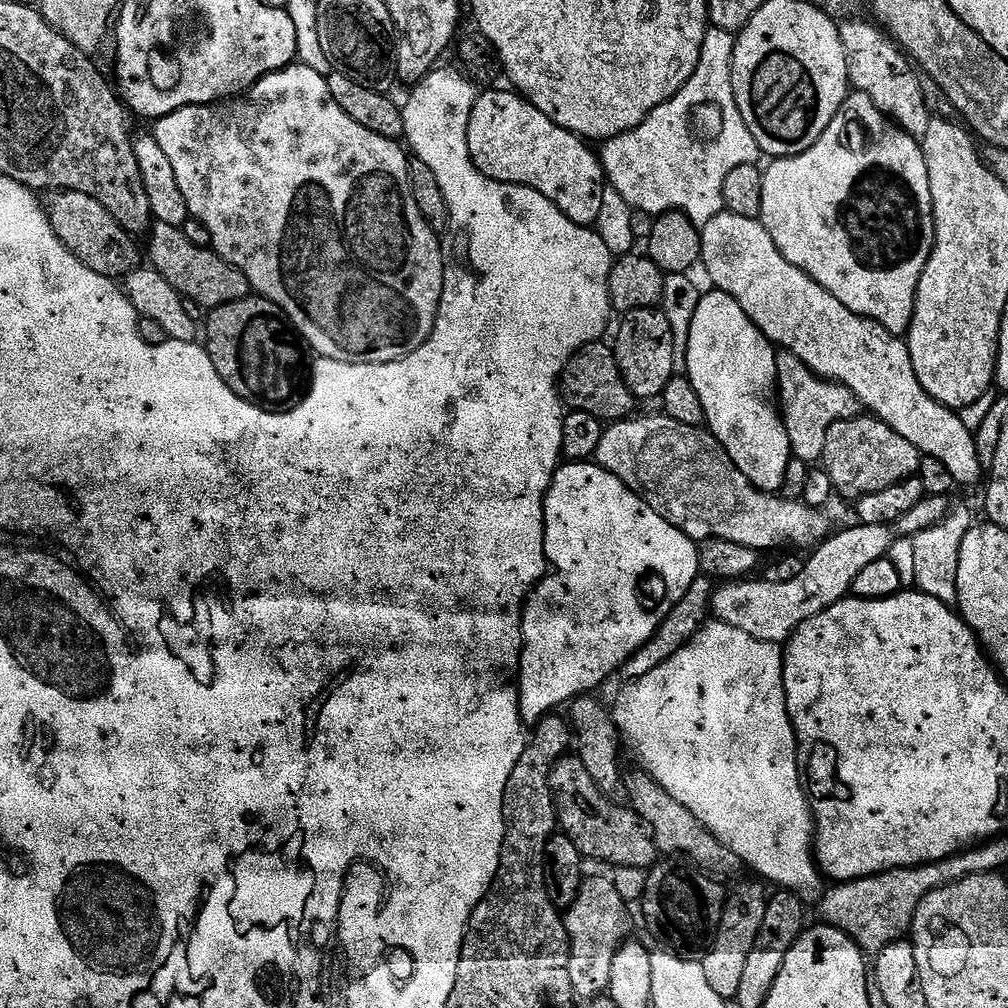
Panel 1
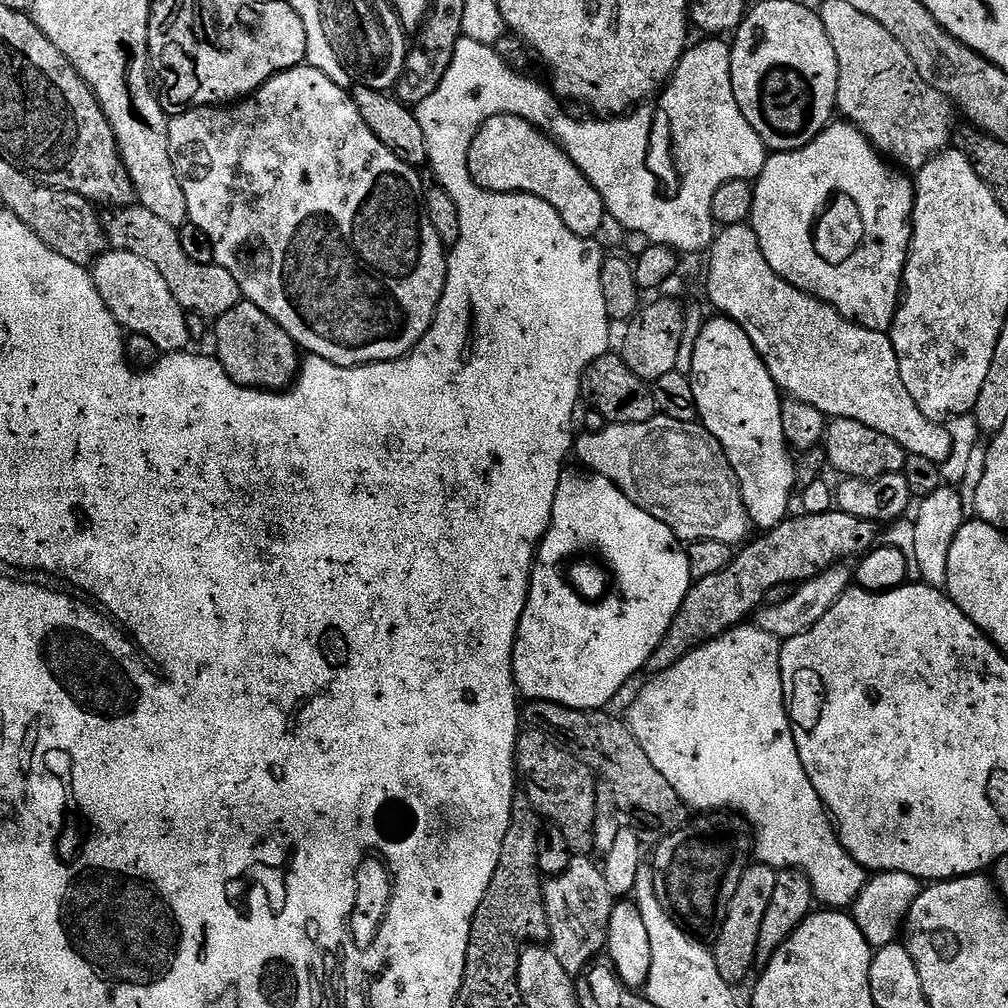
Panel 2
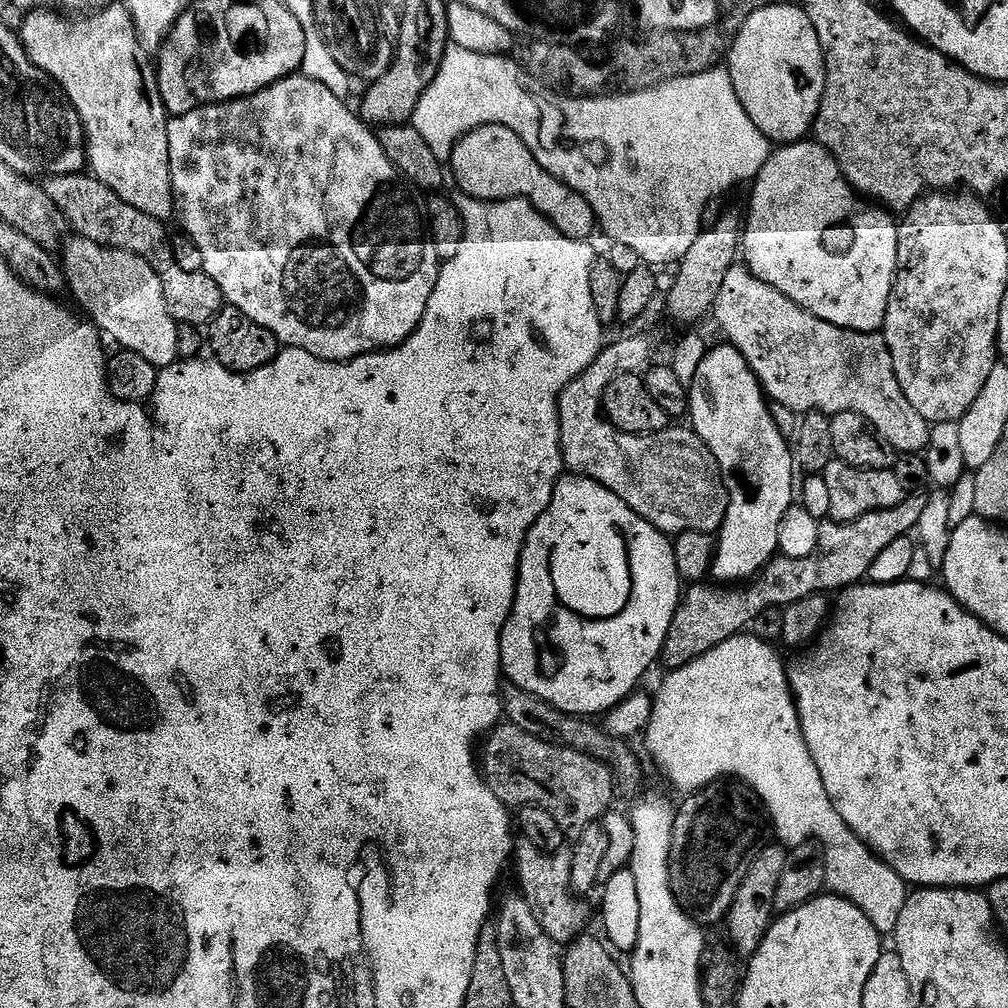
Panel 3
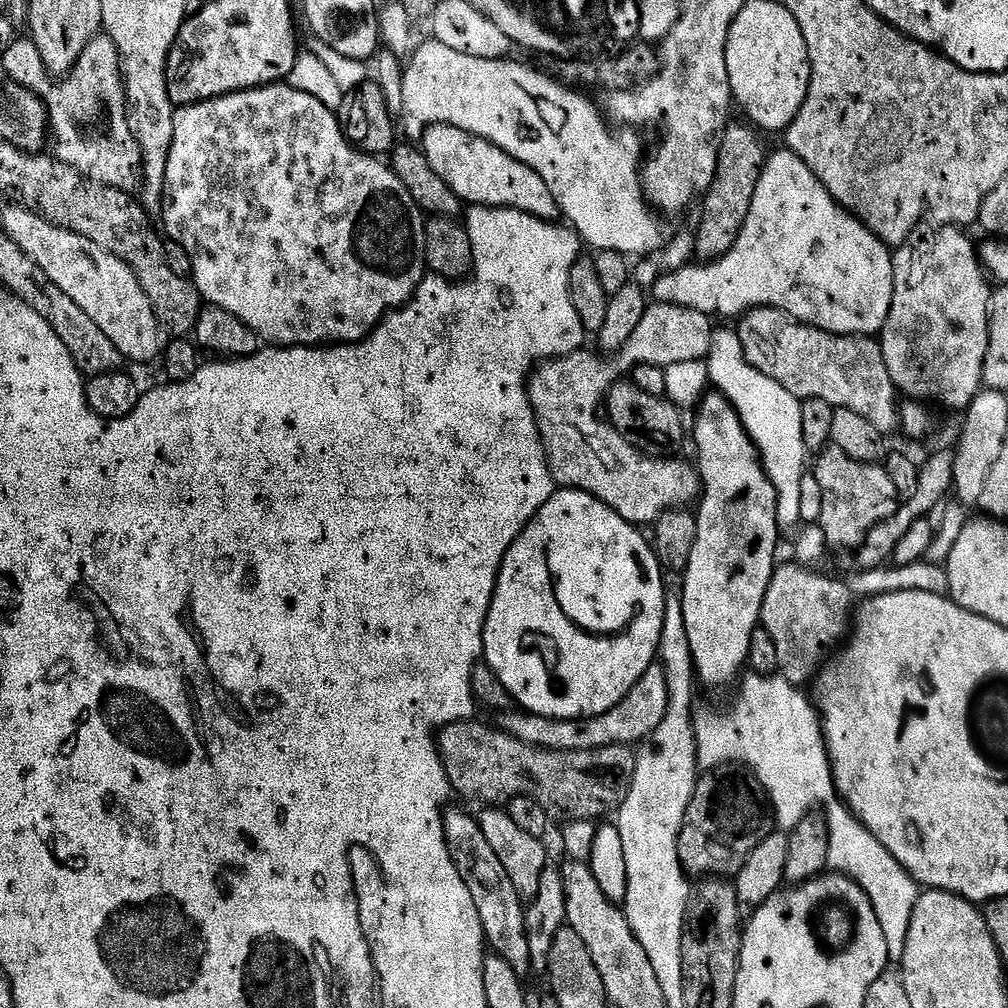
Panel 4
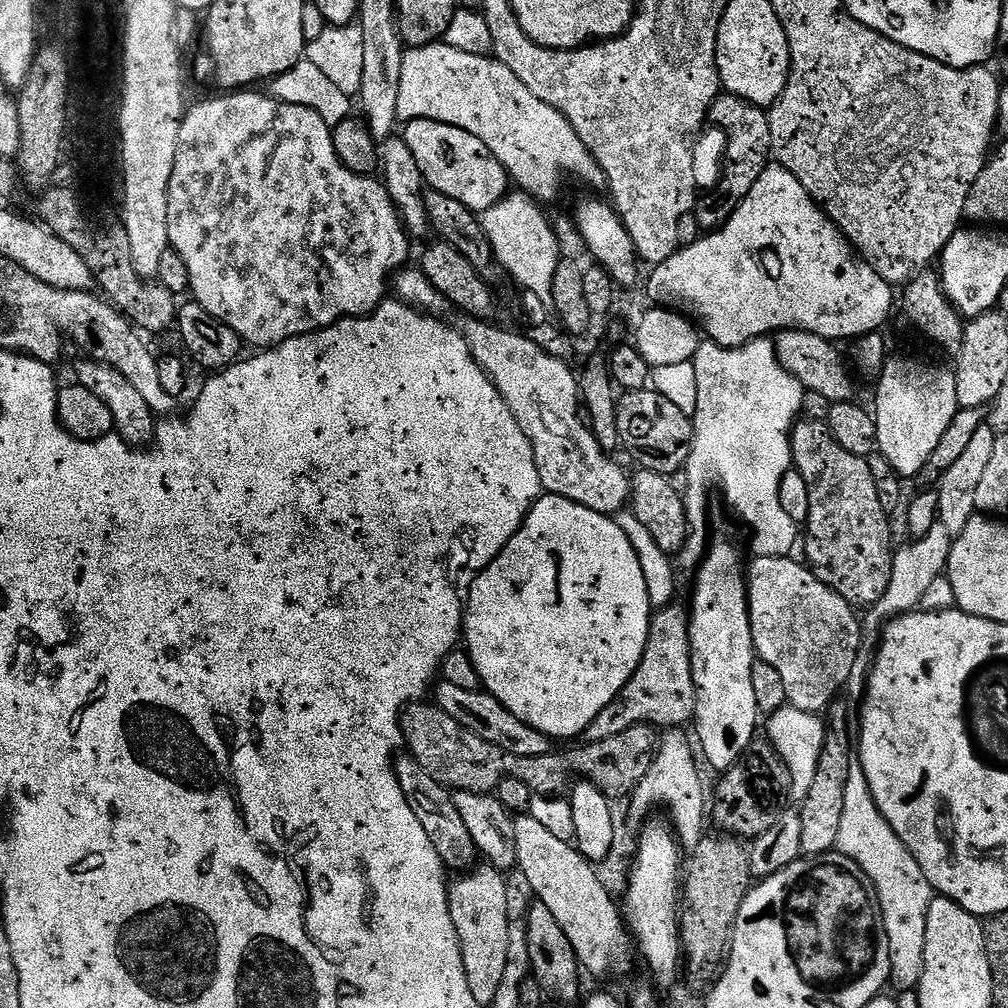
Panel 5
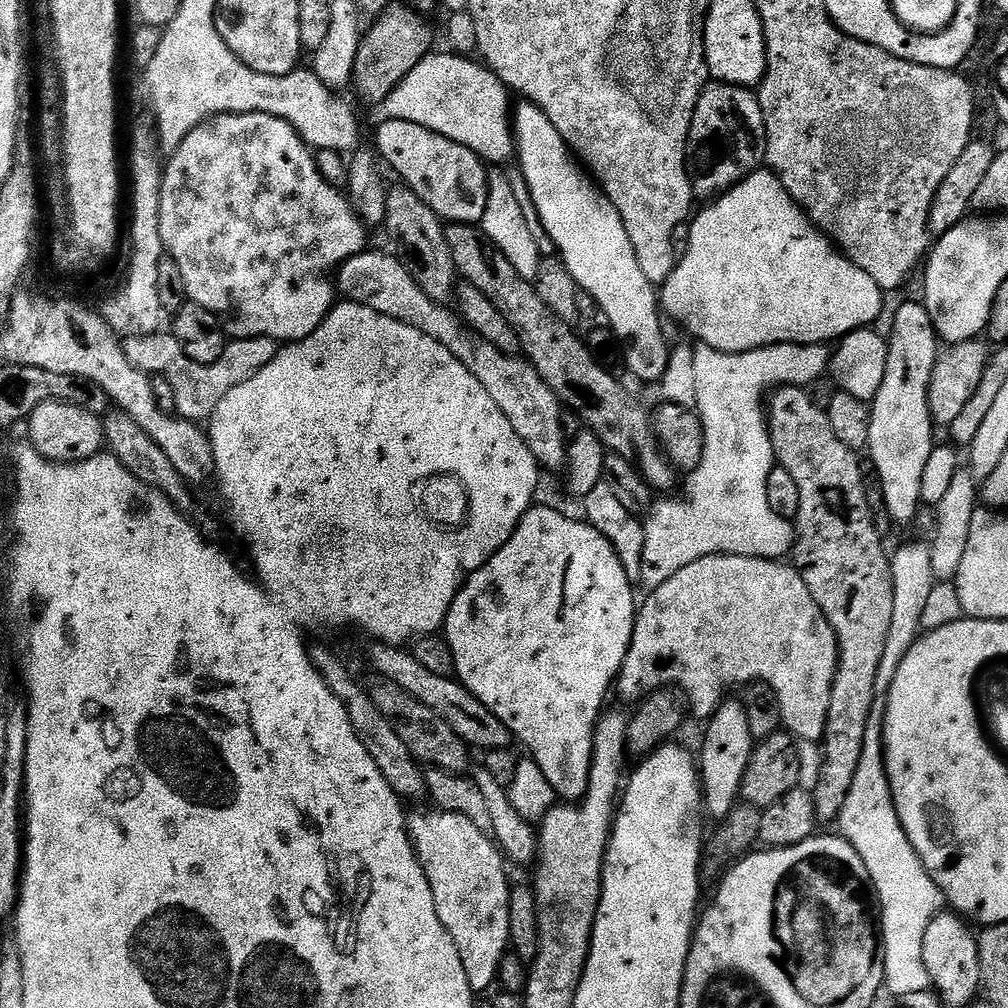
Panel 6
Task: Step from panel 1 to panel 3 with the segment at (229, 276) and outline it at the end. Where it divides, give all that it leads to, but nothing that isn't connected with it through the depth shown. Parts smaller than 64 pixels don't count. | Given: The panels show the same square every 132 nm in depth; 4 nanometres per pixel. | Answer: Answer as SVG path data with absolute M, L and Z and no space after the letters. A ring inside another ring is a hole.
M66 174L65 176L49 176L43 181L46 194L62 210L68 220L71 231L77 236L86 236L90 242L105 244L108 248L121 248L135 256L141 256L158 274L162 282L162 290L166 294L166 306L177 324L201 324L207 326L220 315L226 301L222 290L218 290L218 282L205 272L182 270L178 262L174 262L174 254L170 243L170 232L159 220L144 214L142 210L127 205L110 188L92 174Z

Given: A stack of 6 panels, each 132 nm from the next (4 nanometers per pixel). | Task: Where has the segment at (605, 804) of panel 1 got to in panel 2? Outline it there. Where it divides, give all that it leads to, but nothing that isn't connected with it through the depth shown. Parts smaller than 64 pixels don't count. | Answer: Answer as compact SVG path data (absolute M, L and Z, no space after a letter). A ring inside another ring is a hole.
M524 730L516 737L516 771L528 803L547 823L562 830L572 853L589 855L593 851L592 823L598 783L592 769L567 748L546 738L545 733Z

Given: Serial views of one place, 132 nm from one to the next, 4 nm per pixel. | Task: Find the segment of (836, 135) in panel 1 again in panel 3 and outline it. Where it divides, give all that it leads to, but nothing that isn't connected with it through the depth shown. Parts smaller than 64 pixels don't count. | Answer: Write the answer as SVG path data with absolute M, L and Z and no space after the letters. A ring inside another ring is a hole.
M805 138L794 144L786 144L777 147L772 156L762 166L752 188L752 201L748 204L748 216L746 212L746 223L742 228L742 260L749 270L762 282L774 286L790 302L810 310L818 318L830 322L839 328L845 328L851 332L875 332L879 333L884 327L886 318L886 306L890 302L890 294L894 291L896 282L896 263L898 262L898 238L900 237L900 226L897 217L891 211L861 198L858 193L848 184L848 179L842 174L836 159L827 152L822 145Z

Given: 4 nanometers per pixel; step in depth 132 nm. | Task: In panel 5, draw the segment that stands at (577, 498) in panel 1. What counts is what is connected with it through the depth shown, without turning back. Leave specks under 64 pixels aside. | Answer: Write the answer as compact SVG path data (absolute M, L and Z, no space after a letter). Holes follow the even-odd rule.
M541 495L526 514L524 525L517 530L514 538L510 538L504 549L486 567L479 569L475 576L476 581L473 582L472 589L466 592L462 644L472 660L474 670L478 670L483 691L498 698L498 702L502 702L502 706L506 706L510 714L522 718L522 722L534 726L534 730L546 734L553 741L572 740L575 736L583 737L590 722L594 722L594 718L598 718L598 714L602 714L602 710L606 710L606 706L614 702L622 686L630 682L634 670L638 670L642 654L646 650L648 631L654 615L638 554L635 553L634 546L630 544L621 526L616 524L611 515L590 510L565 496Z

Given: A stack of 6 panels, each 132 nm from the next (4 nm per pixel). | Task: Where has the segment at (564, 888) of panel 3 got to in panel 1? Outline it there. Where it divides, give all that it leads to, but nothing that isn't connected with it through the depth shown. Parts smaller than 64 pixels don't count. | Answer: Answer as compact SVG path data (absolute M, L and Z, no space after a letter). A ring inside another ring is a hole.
M589 875L578 890L574 902L563 913L564 925L570 942L570 978L575 995L589 1002L605 995L610 982L610 969L621 944L629 939L629 905L615 889L615 882L608 876Z

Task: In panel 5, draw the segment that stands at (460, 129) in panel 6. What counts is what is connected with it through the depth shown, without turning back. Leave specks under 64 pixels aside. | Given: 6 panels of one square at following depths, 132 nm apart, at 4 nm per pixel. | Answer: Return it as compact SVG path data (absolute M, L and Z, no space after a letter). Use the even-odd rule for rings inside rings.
M443 42L427 44L420 48L407 49L404 54L400 88L397 102L398 120L407 122L410 120L433 120L450 126L458 126L474 138L482 138L502 162L502 166L509 174L511 183L516 184L524 192L537 196L540 200L556 200L560 196L560 172L569 172L588 184L604 184L604 171L593 160L592 155L586 150L586 146L578 138L574 126L554 106L542 102L522 82L518 82L514 70L500 63L491 55L480 56L466 54Z

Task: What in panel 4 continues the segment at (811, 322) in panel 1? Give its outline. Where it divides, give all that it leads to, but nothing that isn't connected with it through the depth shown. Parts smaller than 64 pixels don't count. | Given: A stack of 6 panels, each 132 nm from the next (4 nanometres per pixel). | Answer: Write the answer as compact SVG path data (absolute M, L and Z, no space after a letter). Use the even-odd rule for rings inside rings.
M756 308L738 320L744 357L762 374L786 386L801 402L822 398L832 408L854 410L885 434L900 428L900 404L879 339L871 336L839 336L792 319L777 308Z

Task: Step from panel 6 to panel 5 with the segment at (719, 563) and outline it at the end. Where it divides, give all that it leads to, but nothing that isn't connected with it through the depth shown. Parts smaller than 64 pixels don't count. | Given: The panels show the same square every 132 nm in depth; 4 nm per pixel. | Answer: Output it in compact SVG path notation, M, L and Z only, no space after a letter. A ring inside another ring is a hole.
M756 556L753 564L747 567L746 575L748 577L748 613L750 614L750 626L752 627L752 637L754 638L754 647L756 647L757 657L761 661L769 663L778 670L779 677L782 678L783 685L788 695L787 703L791 707L802 710L803 712L823 713L837 699L836 696L847 685L850 678L850 670L854 670L854 658L858 658L858 650L860 649L860 633L862 631L861 617L856 617L857 609L853 605L846 602L846 598L842 598L842 594L838 594L834 589L819 580L811 570L807 563L799 564L796 558L787 556ZM673 602L653 615L638 670L634 670L630 682L622 686L614 702L590 722L583 739L590 744L602 742L602 738L614 738L614 734L622 734L622 730L630 730L630 726L639 724L650 724L657 730L681 729L686 724L691 725L695 715L696 687L688 637L688 612L685 605L683 608L680 602Z

